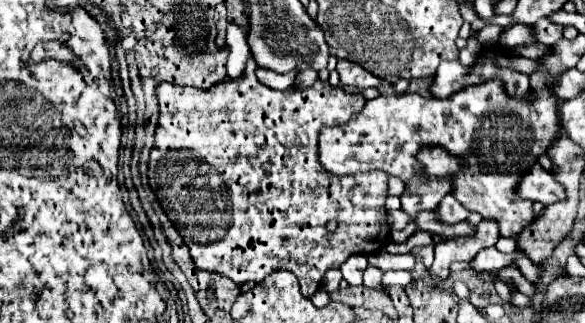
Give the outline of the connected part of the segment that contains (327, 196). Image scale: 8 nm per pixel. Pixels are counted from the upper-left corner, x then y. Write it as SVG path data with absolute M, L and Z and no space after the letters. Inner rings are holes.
M249 55L247 69L243 71L241 77L221 81L211 89L203 91L203 89L195 89L195 87L193 89L179 87L179 85L171 85L165 81L161 81L155 87L155 95L159 101L159 119L157 119L157 127L155 127L155 143L153 143L153 149L149 155L147 179L149 179L149 187L157 195L159 205L163 207L167 217L171 219L173 227L179 231L179 235L183 235L183 241L187 243L187 247L191 251L191 259L199 269L225 275L237 285L261 283L271 271L287 269L287 271L297 275L299 285L301 285L301 293L305 297L311 297L321 287L322 278L326 271L341 267L349 255L355 255L355 253L371 255L375 251L381 251L387 245L387 241L389 241L389 225L387 225L387 209L385 209L387 175L383 175L383 171L375 171L375 173L363 173L363 175L335 177L335 175L325 173L319 165L319 159L317 159L317 137L319 137L322 127L333 127L333 125L347 123L355 113L359 113L363 109L365 97L355 95L355 93L347 93L341 87L331 87L329 83L319 79L311 87L289 87L285 91L273 91L257 81L255 69L257 69L257 63L255 63L253 55ZM329 219L337 219L337 223L339 223L335 233L329 233L325 229L325 223Z

